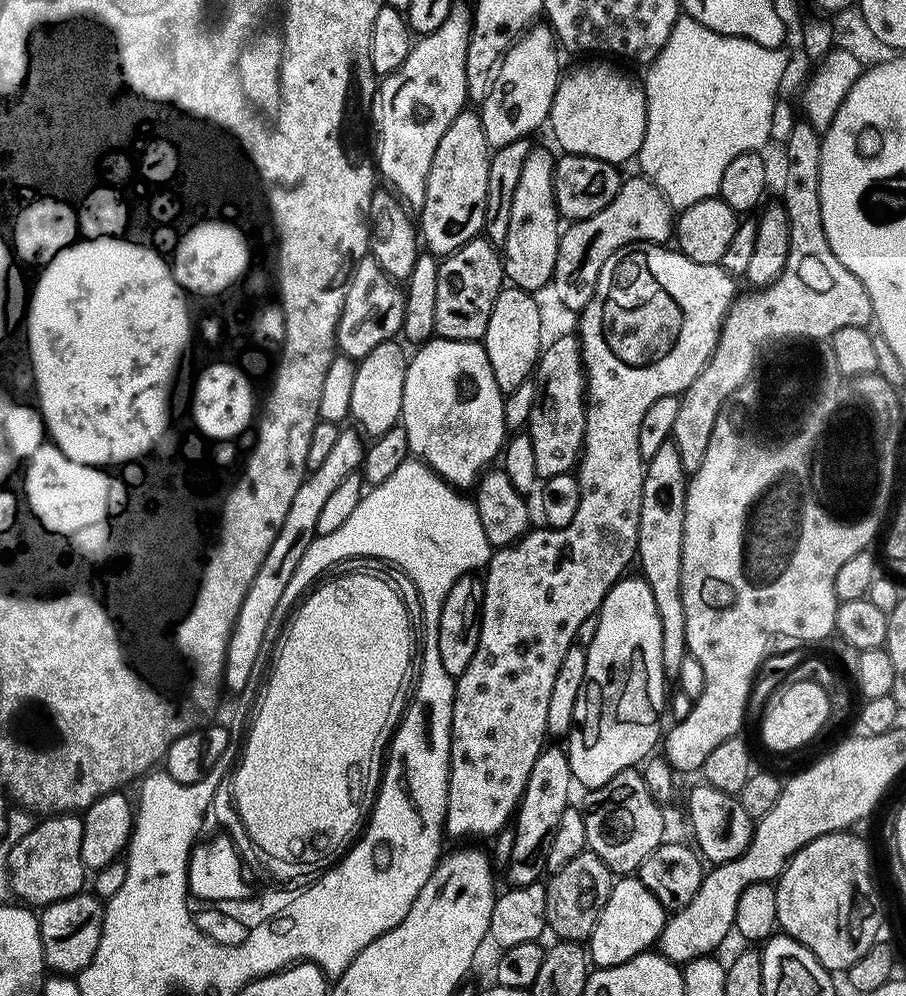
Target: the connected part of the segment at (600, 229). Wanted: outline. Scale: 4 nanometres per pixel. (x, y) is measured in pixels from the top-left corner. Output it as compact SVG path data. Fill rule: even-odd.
M647 178L640 180L625 179L620 187L618 198L606 206L594 218L579 221L575 226L563 233L558 250L558 266L552 275L551 287L562 300L567 309L577 314L586 310L594 298L594 290L598 290L598 278L602 278L602 266L614 258L618 250L631 244L659 244L661 246L673 239L678 220L674 215L672 204L658 190L658 186ZM580 248L588 248L584 261L580 264Z

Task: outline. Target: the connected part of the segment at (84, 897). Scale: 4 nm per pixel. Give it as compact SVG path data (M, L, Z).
M81 894L45 907L39 913L44 962L53 973L76 978L94 963L102 942L105 911L105 905L95 895Z

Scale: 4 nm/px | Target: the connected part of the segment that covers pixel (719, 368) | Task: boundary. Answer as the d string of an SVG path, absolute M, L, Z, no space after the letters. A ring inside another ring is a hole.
M790 158L790 171L787 177L786 190L782 193L782 203L788 212L790 222L795 226L792 230L792 258L786 262L786 271L771 285L771 287L753 291L752 297L741 295L732 309L728 311L728 317L724 320L724 329L720 332L720 341L714 350L712 359L698 374L695 382L684 391L680 401L680 413L678 422L674 422L674 434L672 440L675 441L678 450L681 452L682 462L688 474L696 473L706 461L707 451L710 449L711 439L716 432L716 421L720 419L722 410L731 399L732 395L739 390L746 381L753 379L760 351L771 342L776 340L824 340L831 341L832 336L838 330L847 328L868 328L873 323L872 303L870 294L866 286L857 276L850 274L846 266L834 254L830 246L830 238L821 235L820 256L824 261L816 260L816 252L812 249L812 243L818 236L818 222L822 221L822 210L818 206L804 208L799 212L800 204L804 204L808 199L812 202L819 201L822 190L822 158L818 160L796 160Z

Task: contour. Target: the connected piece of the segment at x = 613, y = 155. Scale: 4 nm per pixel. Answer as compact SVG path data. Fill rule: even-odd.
M596 62L600 64L588 64L585 68L576 68L572 73L561 79L552 115L550 117L550 129L556 135L560 143L560 152L569 156L589 156L605 160L617 166L624 166L627 160L635 161L640 155L647 130L647 98L645 89L635 84L624 72L611 68L611 63Z

